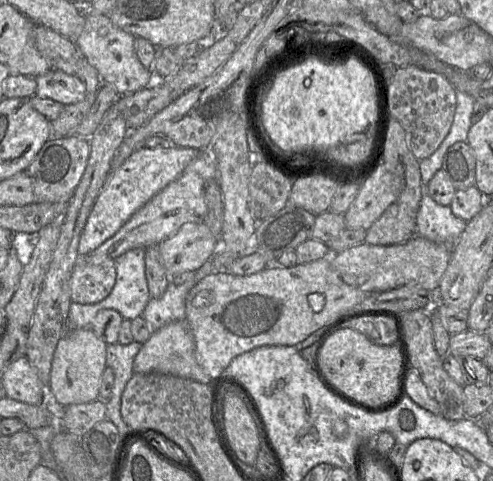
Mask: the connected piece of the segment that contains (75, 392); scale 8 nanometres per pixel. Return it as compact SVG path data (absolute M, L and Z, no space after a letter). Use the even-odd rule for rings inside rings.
M91 328L68 330L58 342L53 355L47 394L62 406L98 399L102 374L106 368L106 346Z

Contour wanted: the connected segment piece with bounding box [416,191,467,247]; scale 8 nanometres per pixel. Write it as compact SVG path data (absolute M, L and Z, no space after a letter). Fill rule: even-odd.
M423 193L416 216L417 235L435 243L454 246L467 222L456 217L449 206L436 203Z

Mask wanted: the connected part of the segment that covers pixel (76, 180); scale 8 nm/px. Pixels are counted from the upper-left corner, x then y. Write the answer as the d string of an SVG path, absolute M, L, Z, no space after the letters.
M69 135L48 140L25 171L32 180L35 203L69 203L84 176L89 157L89 139Z

